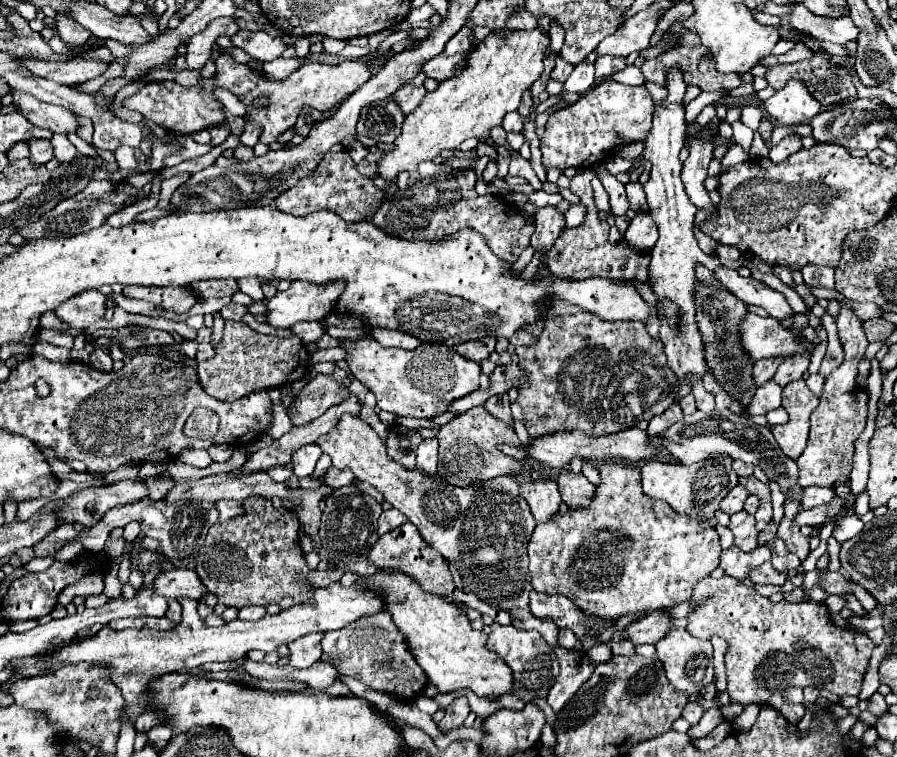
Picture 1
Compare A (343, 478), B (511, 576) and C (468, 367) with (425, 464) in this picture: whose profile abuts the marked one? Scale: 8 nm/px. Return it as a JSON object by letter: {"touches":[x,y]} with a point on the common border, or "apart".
{"A":"apart","B":{"touches":[424,472]},"C":"apart"}

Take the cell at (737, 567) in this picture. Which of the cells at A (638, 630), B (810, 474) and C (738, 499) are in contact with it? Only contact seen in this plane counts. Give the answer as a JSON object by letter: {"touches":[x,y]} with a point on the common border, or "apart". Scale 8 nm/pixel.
{"A":"apart","B":"apart","C":"apart"}

